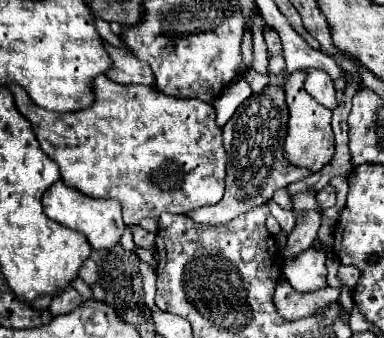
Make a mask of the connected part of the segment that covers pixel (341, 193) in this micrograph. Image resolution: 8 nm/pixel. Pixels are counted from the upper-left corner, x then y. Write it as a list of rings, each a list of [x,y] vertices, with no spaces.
[[[334,176],[334,178],[330,178],[328,184],[334,184],[334,186],[336,186],[336,206],[334,206],[334,210],[344,208],[344,204],[346,204],[346,194],[348,194],[346,176]]]

